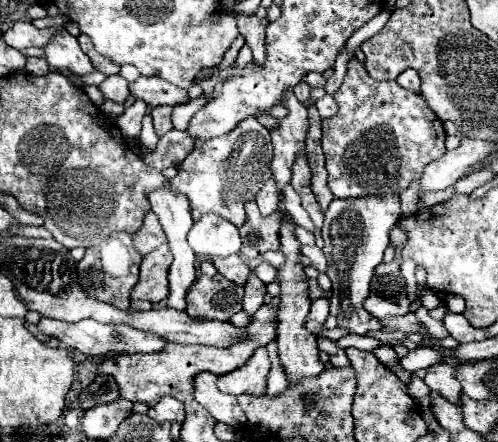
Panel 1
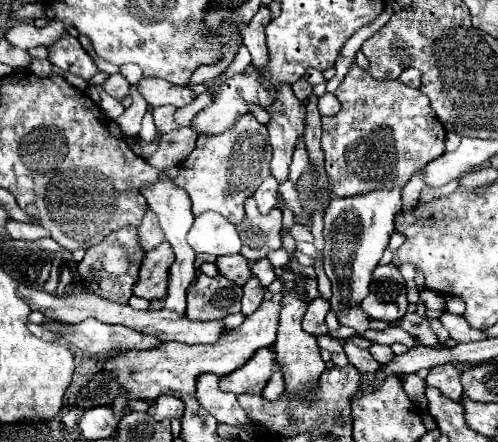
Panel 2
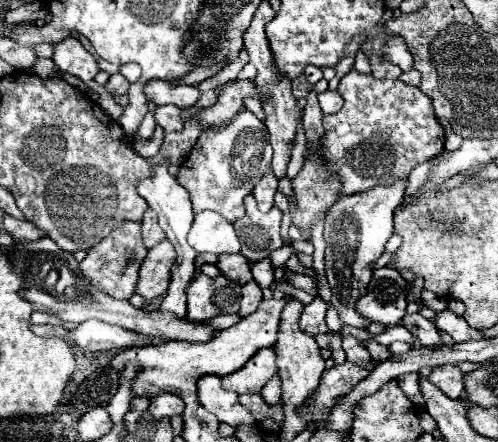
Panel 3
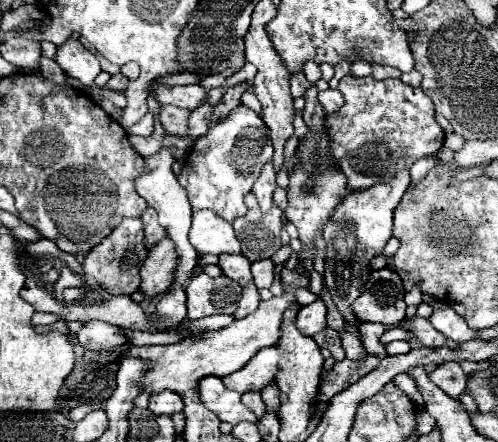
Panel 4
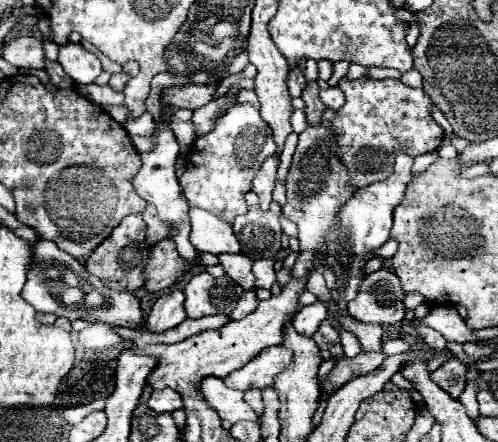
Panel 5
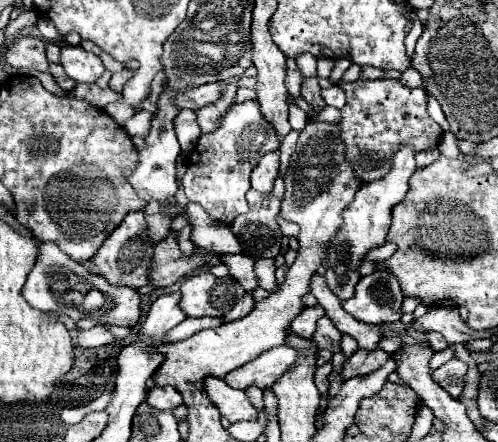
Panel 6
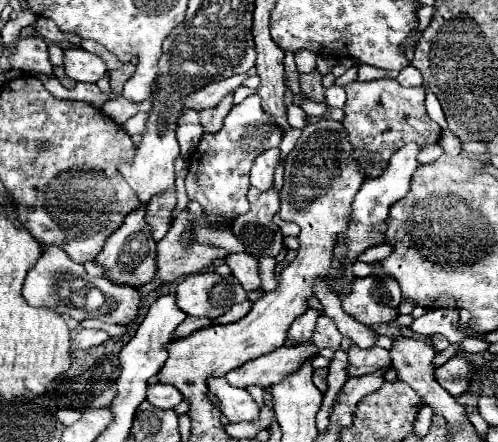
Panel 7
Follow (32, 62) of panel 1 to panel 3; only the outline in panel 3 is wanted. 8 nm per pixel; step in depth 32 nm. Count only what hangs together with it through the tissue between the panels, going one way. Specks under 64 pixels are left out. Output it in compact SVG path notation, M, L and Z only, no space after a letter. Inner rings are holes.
M38 58L36 60L36 68L32 68L34 74L38 74L40 78L54 78L54 76L60 76L58 74L58 68L52 60L46 60L46 58Z

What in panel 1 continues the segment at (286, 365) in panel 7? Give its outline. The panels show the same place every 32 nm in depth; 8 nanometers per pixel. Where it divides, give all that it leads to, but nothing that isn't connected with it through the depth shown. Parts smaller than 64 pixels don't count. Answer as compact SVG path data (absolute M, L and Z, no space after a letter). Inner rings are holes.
M258 348L242 368L228 372L224 376L218 376L216 386L224 394L262 396L262 394L266 394L268 370L270 370L268 352L266 352L266 348Z

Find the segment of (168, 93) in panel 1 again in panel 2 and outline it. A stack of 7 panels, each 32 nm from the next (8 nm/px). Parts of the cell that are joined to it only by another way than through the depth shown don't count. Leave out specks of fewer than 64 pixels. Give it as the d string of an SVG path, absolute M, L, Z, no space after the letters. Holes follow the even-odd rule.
M140 78L136 84L140 96L144 96L144 100L150 106L164 106L164 104L172 104L172 106L186 106L192 102L194 94L190 92L190 88L178 88L166 80L160 78Z

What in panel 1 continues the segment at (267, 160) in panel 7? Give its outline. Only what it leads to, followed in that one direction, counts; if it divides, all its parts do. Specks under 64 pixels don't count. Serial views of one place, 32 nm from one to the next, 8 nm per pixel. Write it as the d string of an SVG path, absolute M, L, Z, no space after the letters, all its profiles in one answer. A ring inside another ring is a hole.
M268 180L264 182L264 186L260 188L260 192L256 194L256 204L262 212L262 216L268 216L272 212L278 210L278 194L276 194L276 182L274 180Z

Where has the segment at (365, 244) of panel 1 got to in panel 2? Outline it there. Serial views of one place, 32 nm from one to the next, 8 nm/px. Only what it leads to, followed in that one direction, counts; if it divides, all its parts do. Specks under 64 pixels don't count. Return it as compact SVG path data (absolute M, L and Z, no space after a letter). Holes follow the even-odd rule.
M396 186L394 190L374 190L368 194L352 196L352 198L332 198L324 212L324 270L332 282L332 298L330 310L336 314L342 326L350 326L356 332L366 330L384 330L386 324L378 320L368 320L364 312L360 312L360 300L368 296L368 286L374 268L378 266L388 238L394 230L394 218L402 210L400 202L402 188Z

